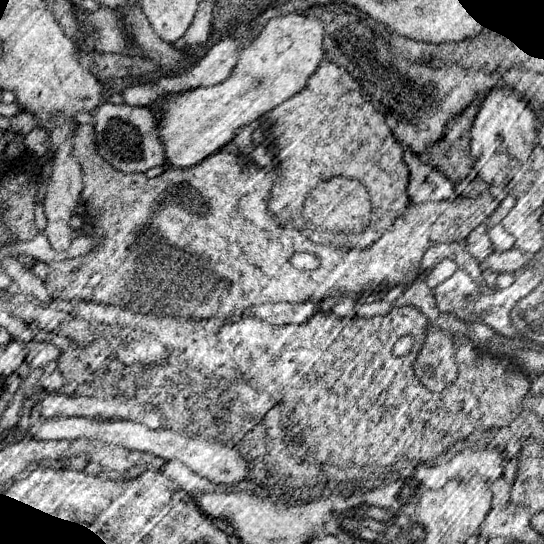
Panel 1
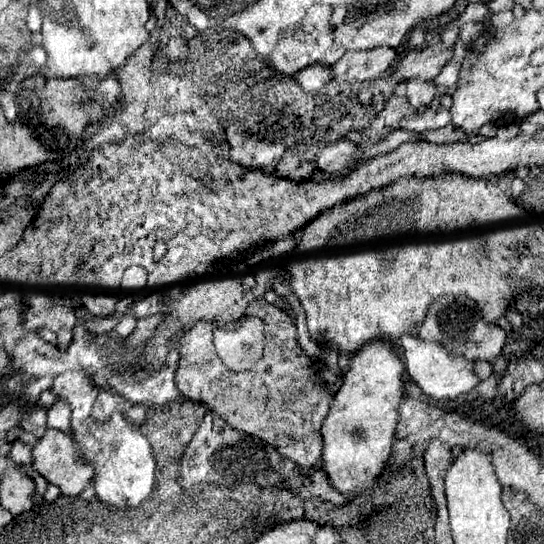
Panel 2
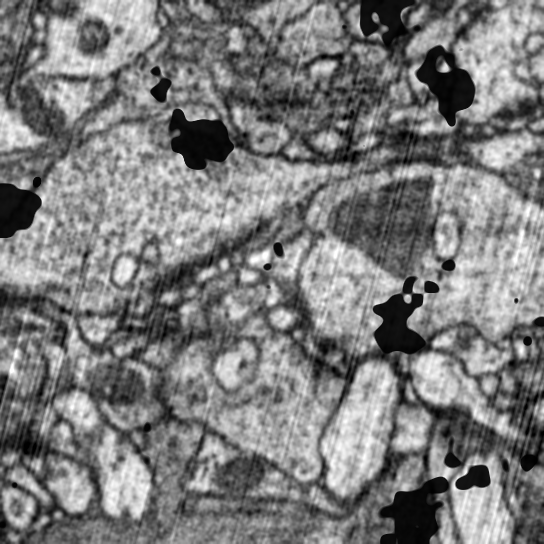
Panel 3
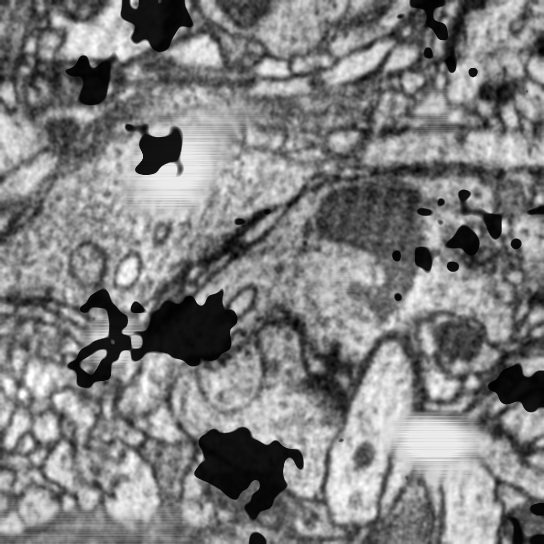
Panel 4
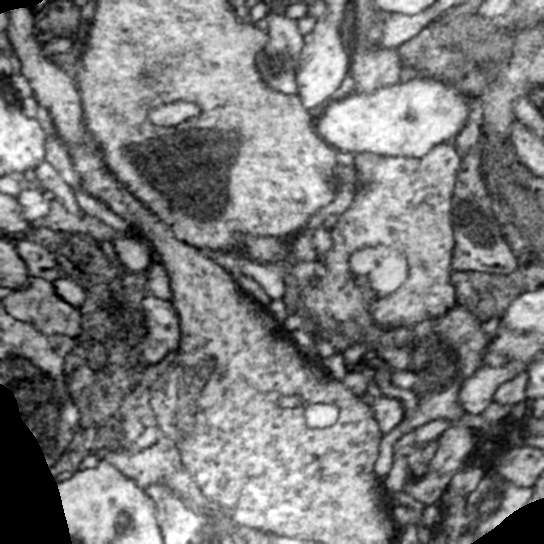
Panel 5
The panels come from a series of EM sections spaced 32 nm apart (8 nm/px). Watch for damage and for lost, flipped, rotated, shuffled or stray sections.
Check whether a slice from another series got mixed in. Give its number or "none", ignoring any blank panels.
none

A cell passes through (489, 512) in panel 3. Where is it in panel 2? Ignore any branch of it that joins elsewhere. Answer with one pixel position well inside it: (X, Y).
(478, 523)

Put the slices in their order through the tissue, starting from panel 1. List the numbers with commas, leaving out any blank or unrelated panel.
1, 4, 2, 5, 3

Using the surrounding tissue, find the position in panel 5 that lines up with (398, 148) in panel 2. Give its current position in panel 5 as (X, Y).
(92, 196)

